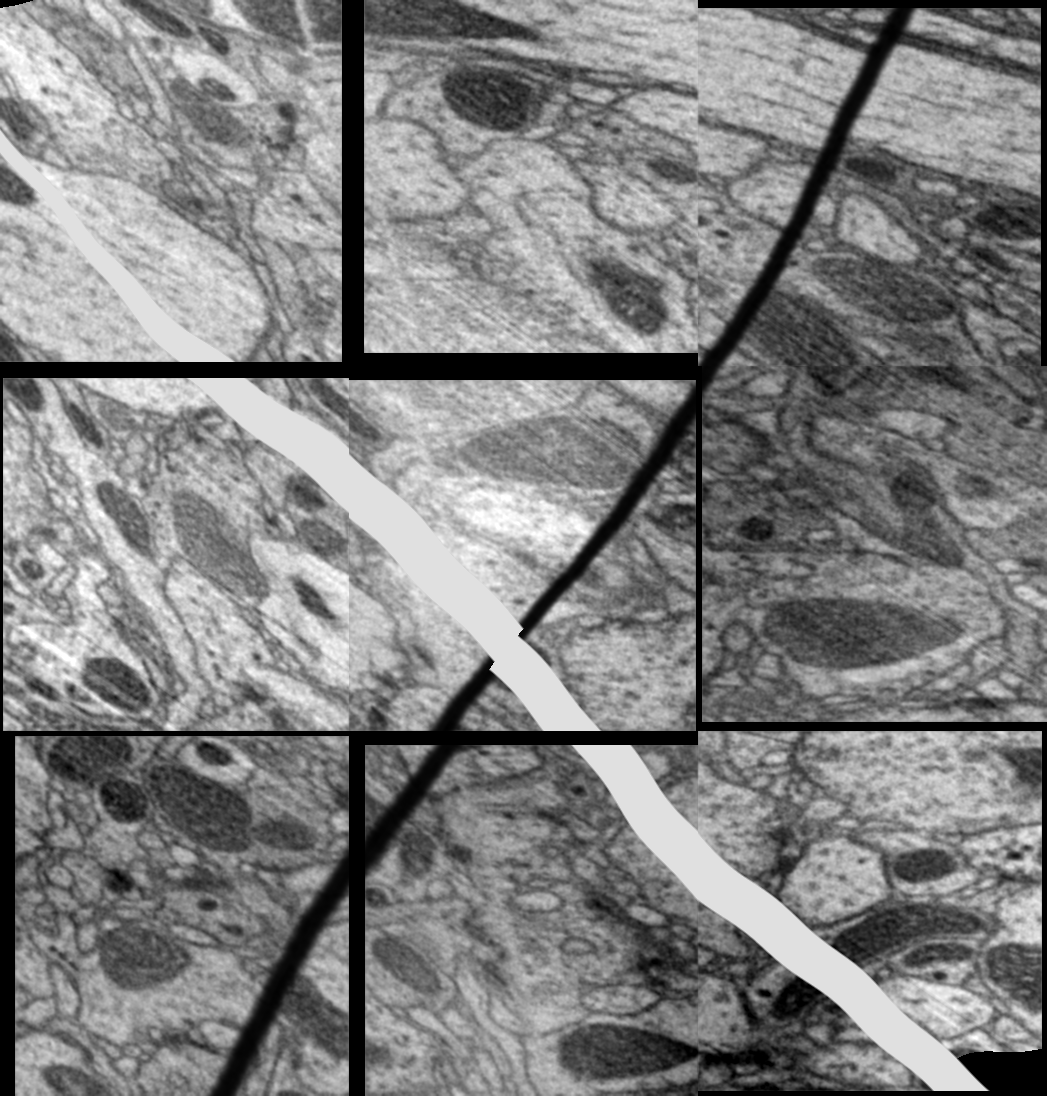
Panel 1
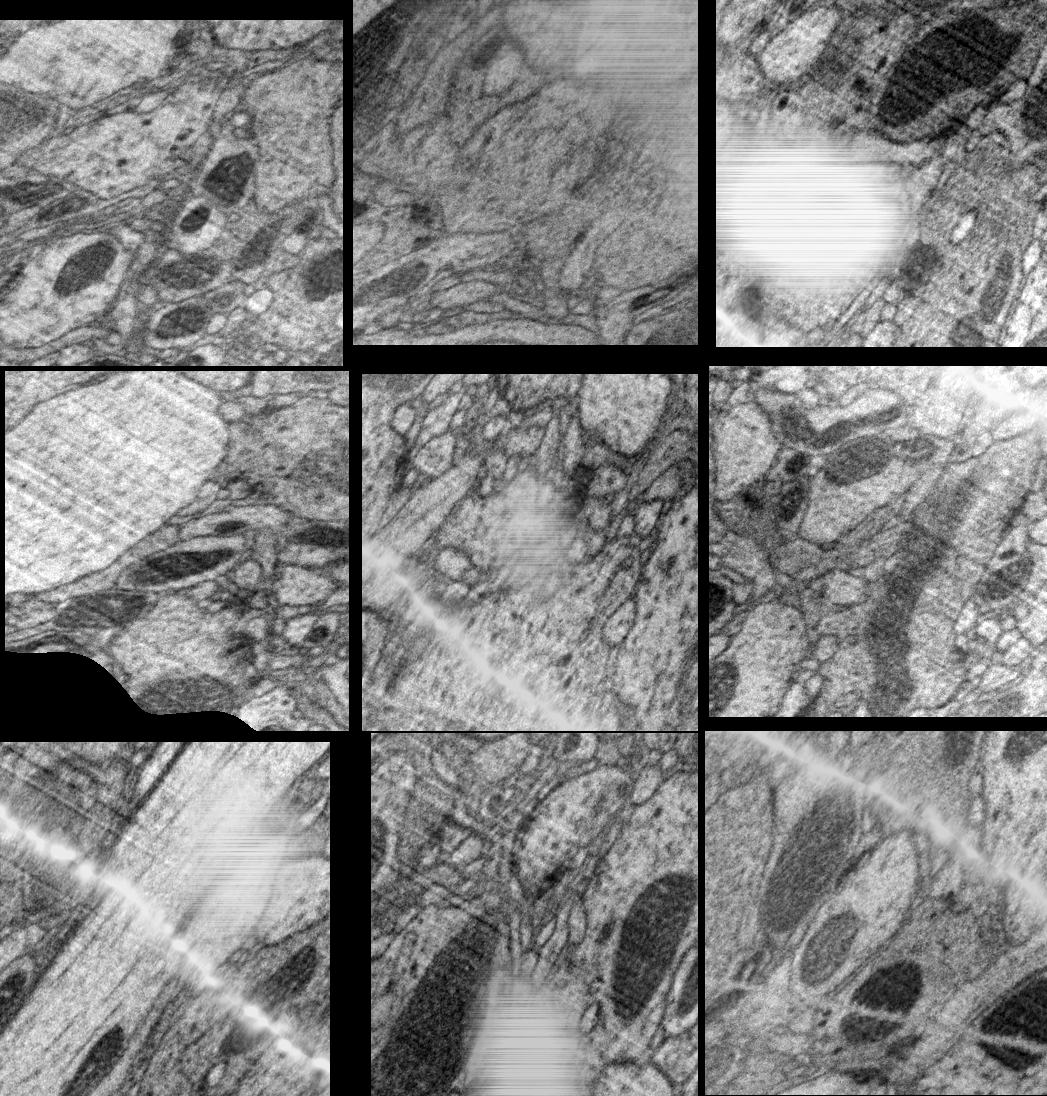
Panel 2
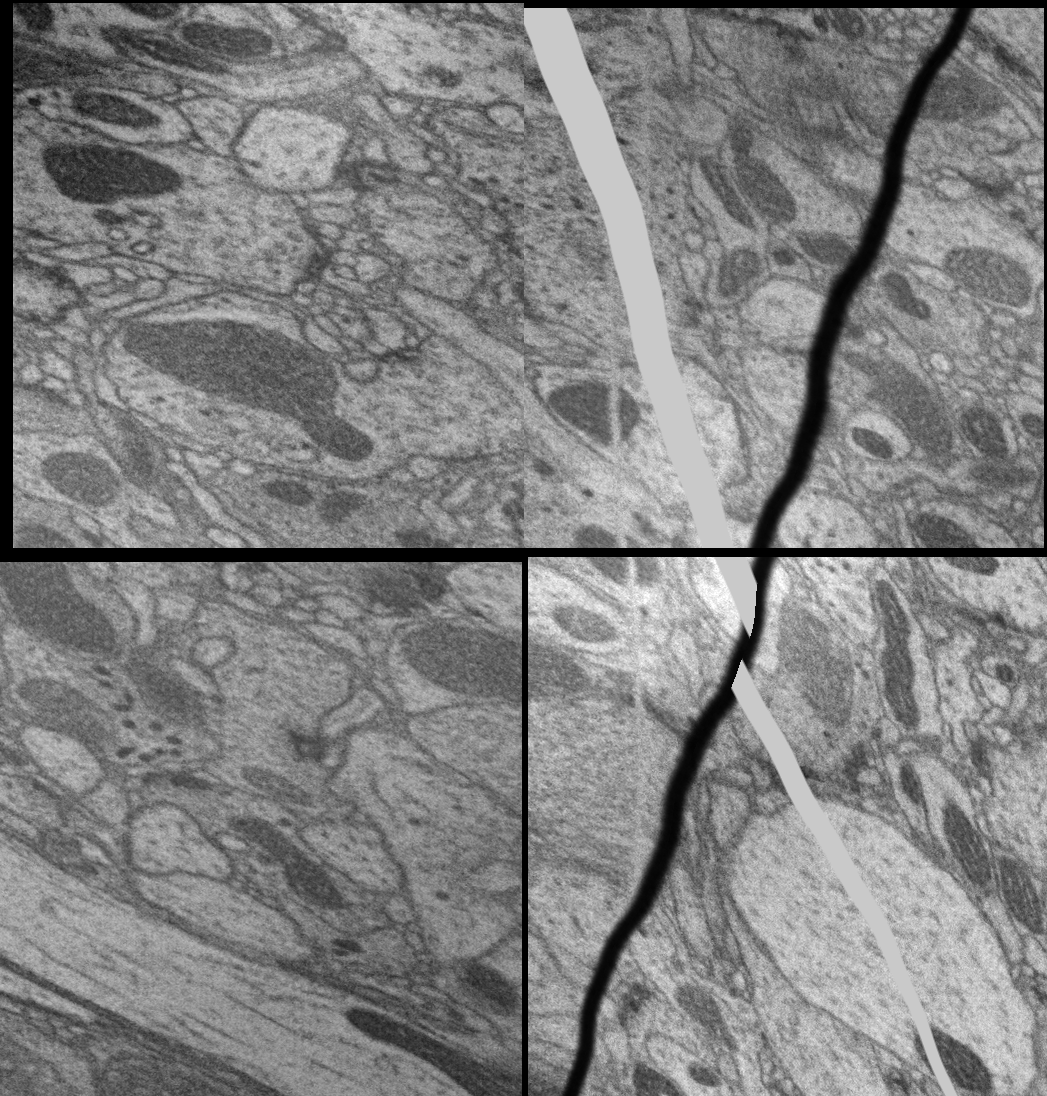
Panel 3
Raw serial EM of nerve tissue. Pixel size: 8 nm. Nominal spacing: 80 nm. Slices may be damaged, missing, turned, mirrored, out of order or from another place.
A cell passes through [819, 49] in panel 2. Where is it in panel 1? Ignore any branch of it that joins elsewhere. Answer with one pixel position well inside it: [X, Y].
[864, 223]

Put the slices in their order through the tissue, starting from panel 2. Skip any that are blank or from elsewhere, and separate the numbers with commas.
2, 3, 1

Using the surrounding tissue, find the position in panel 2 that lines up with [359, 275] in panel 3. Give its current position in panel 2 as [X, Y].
[489, 441]

